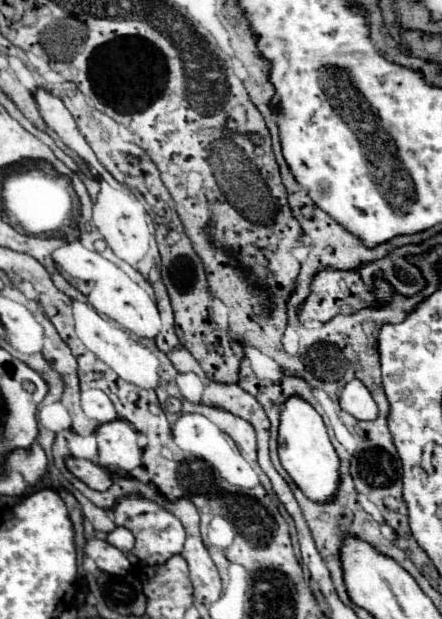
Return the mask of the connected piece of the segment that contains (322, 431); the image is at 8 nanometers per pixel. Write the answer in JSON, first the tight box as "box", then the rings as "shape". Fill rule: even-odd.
{"box":[279,397,341,503],"shape":[[[291,397],[283,403],[279,425],[279,457],[289,477],[297,483],[307,499],[315,503],[333,501],[333,497],[337,495],[337,485],[341,483],[339,457],[335,447],[331,445],[321,415],[299,397]]]}

